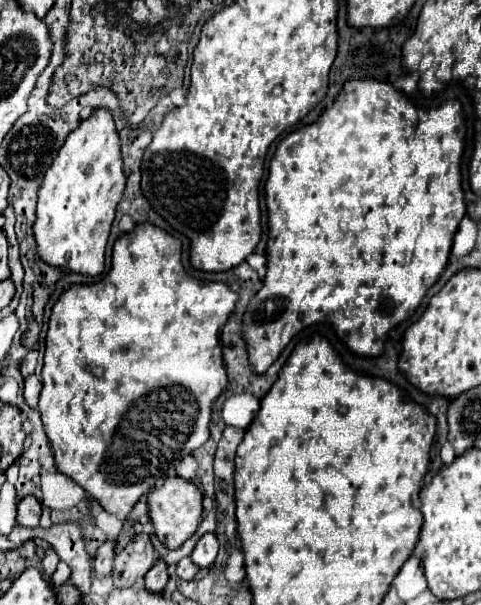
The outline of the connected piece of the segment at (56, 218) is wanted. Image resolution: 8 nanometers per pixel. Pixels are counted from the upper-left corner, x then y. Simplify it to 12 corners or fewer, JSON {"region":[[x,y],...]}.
{"region":[[109,109],[47,169],[39,257],[99,275],[125,191]]}

